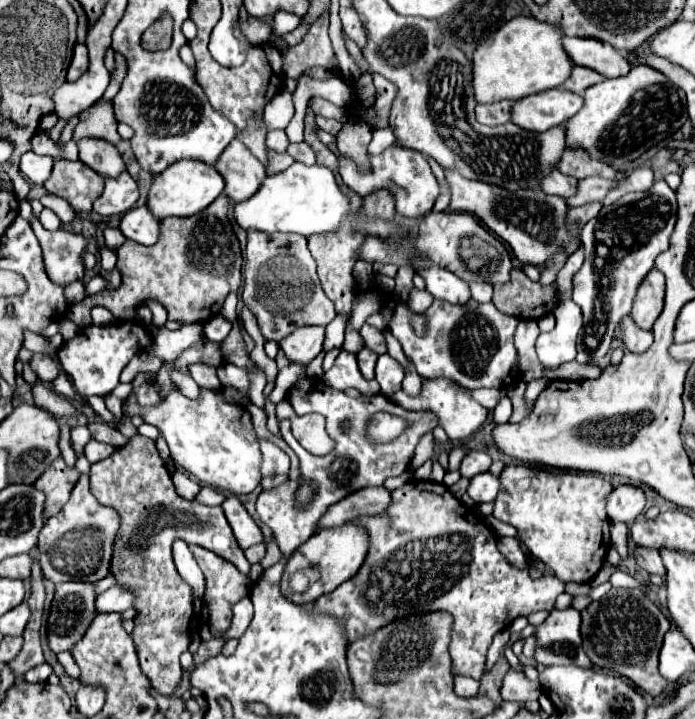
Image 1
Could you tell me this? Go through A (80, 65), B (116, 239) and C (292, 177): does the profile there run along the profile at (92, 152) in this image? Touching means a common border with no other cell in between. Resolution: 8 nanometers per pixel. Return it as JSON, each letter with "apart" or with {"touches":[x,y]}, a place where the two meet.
{"A":"apart","B":"apart","C":"apart"}

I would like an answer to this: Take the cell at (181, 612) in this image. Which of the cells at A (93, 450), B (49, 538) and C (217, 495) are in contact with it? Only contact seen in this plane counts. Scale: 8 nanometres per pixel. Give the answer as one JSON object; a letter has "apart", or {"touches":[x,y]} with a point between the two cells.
{"A":{"touches":[106,457]},"B":{"touches":[117,515]},"C":{"touches":[205,504]}}

